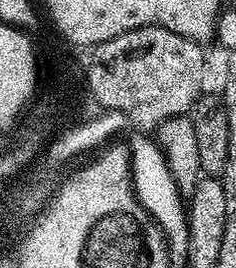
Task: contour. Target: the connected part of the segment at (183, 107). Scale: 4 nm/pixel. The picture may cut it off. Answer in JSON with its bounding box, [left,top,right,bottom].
[91,26,206,130]

